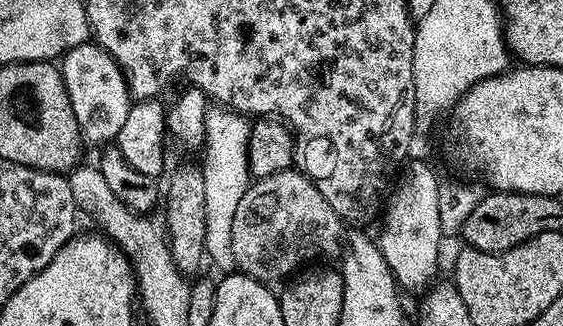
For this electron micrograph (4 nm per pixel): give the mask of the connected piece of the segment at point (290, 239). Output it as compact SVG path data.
M297 169L272 173L272 177L264 177L251 182L246 188L244 197L240 197L240 205L236 209L236 217L232 221L232 253L235 268L243 275L251 275L261 283L274 285L277 279L293 273L297 267L310 263L313 259L337 260L344 251L343 220L324 201L324 193L316 186L313 179Z

